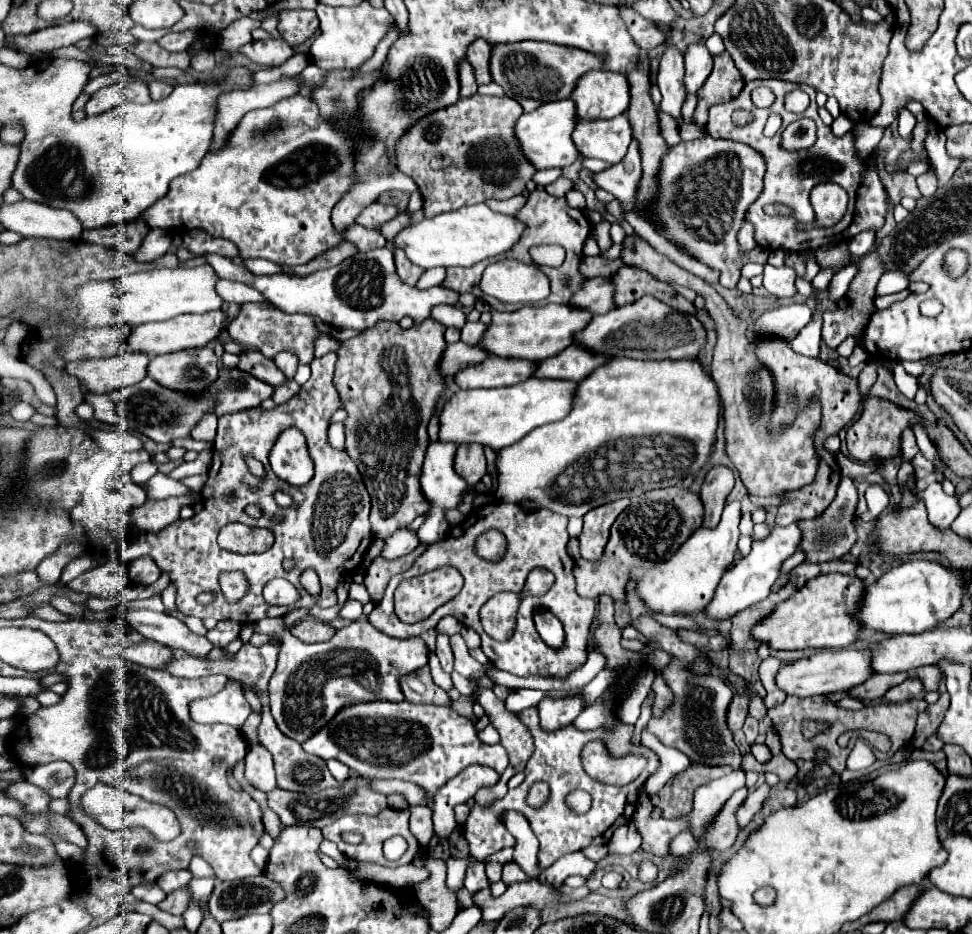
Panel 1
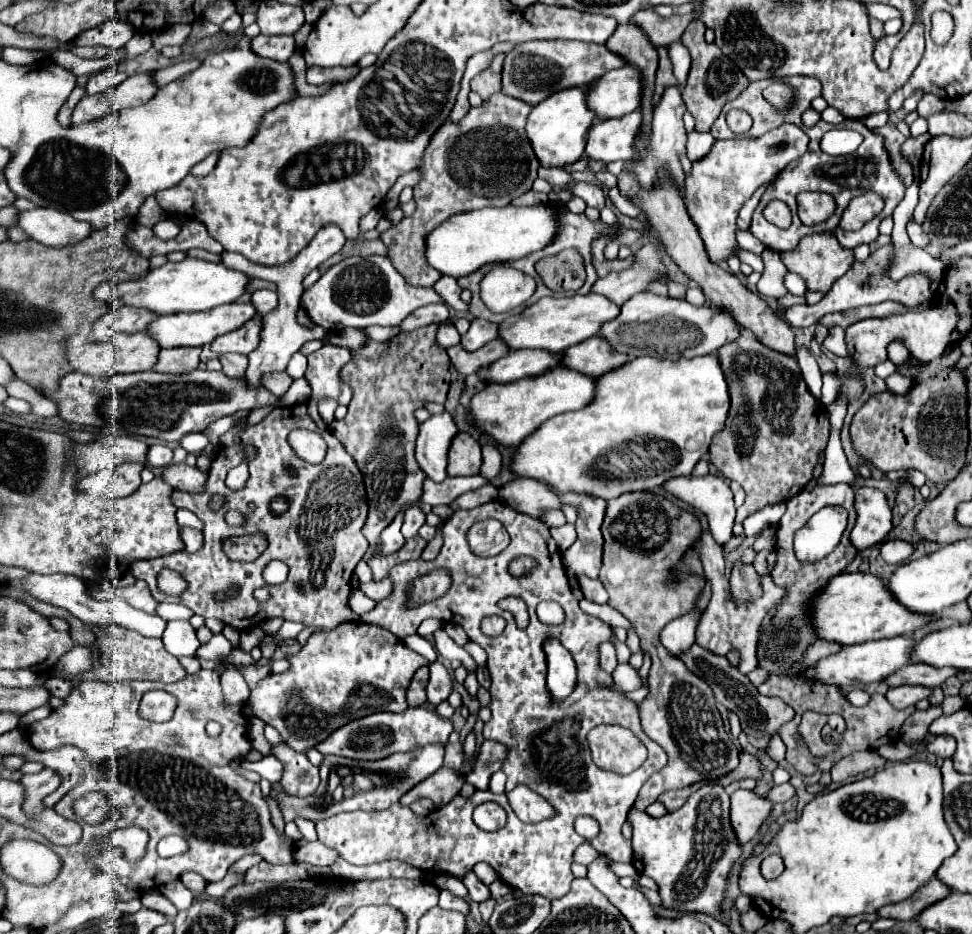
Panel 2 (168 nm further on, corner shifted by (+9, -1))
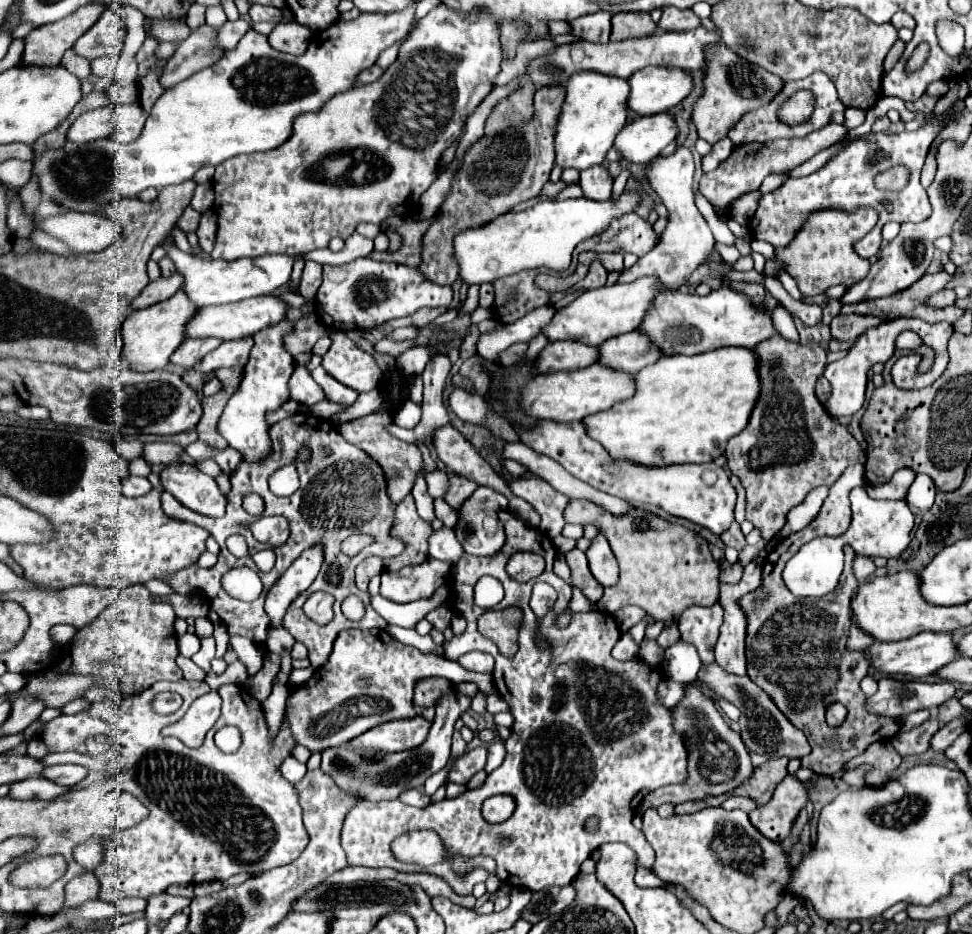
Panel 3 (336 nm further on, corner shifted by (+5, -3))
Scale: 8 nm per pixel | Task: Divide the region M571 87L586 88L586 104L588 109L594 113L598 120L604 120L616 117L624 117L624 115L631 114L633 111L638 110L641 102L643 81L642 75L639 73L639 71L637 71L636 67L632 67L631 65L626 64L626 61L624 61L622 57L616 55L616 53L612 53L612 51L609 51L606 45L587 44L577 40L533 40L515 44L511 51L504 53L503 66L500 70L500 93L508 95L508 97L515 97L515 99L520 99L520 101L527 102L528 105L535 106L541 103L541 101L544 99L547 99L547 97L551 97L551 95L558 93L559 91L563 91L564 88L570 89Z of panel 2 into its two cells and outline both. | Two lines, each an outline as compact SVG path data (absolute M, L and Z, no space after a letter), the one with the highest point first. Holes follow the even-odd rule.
M533 40L515 44L513 49L504 53L503 66L500 70L500 93L515 97L528 105L535 106L547 97L571 87L586 88L588 84L599 79L610 69L625 66L626 61L607 49L606 45L587 44L577 40Z
M625 64L586 86L586 104L598 120L624 117L638 110L642 90L642 75Z

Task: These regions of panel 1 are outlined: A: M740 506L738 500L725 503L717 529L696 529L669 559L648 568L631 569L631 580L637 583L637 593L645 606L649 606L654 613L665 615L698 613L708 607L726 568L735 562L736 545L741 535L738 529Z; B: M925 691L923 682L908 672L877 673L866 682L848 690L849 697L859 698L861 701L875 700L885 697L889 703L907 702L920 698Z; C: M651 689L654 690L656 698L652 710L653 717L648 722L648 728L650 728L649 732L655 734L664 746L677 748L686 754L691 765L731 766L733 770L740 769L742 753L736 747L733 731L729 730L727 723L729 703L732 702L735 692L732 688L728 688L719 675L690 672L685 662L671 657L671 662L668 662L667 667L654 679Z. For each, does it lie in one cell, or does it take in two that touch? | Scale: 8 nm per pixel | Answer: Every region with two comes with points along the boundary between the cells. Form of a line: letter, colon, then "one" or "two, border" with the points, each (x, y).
A: one
B: two, border (912, 676), (894, 685), (885, 696)
C: two, border (660, 673), (672, 693), (672, 698), (663, 712), (659, 716), (653, 717)

